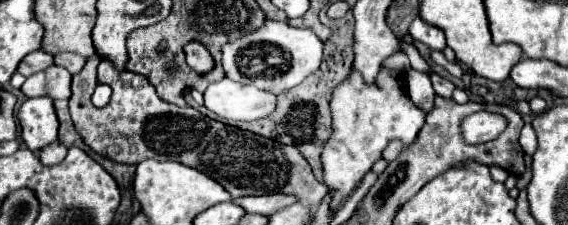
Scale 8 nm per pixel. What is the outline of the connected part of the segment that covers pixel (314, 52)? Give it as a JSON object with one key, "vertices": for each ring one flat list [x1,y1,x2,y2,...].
{"vertices":[[266,20,262,28,222,46,226,78,238,84,252,84,266,92,282,94,312,74,322,60,322,40,308,28,292,28,286,22]]}

